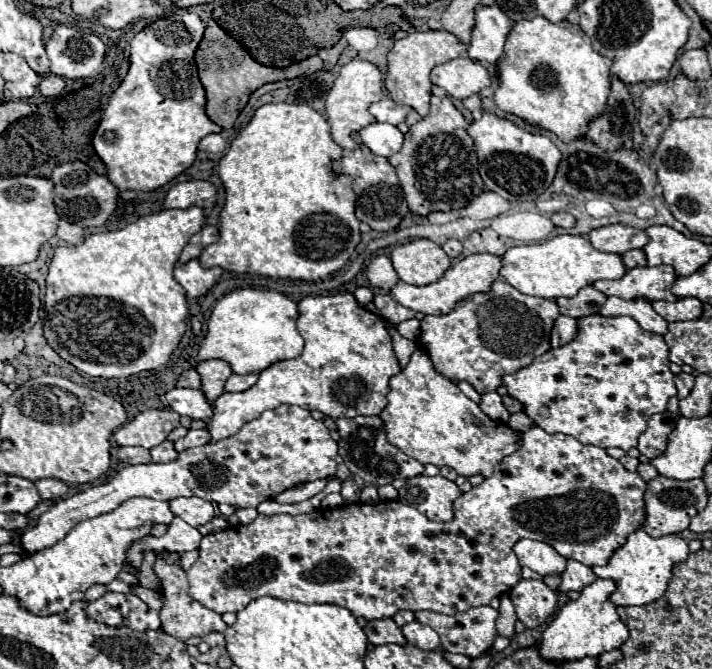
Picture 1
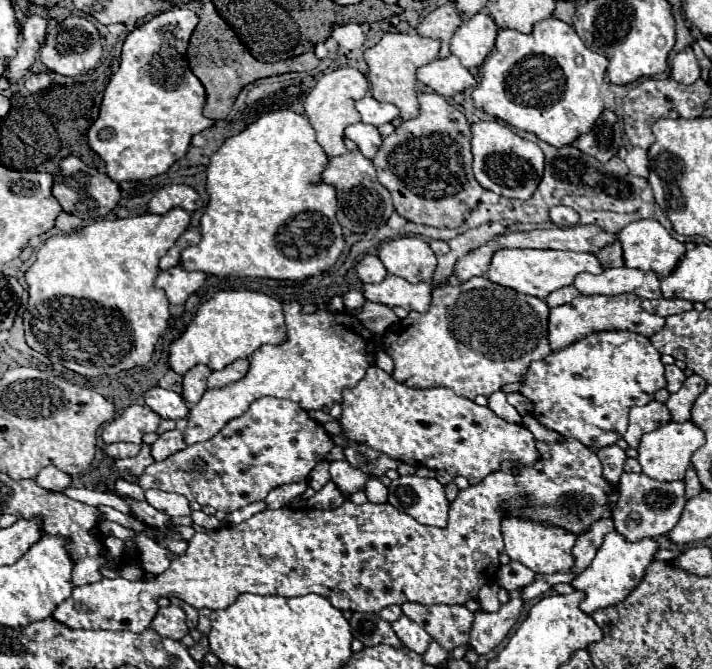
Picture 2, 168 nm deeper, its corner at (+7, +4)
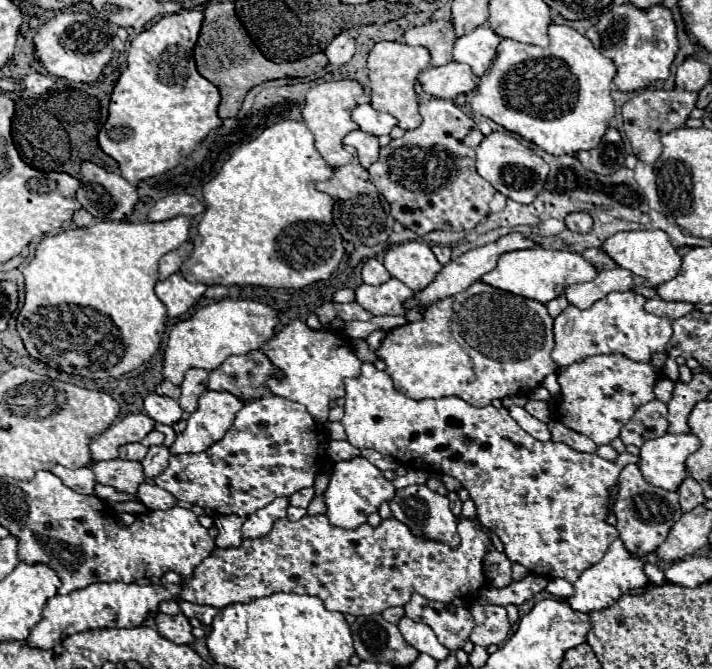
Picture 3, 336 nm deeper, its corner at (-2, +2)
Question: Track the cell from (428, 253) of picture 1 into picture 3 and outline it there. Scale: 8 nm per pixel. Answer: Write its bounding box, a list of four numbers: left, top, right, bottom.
[383,242,441,290]

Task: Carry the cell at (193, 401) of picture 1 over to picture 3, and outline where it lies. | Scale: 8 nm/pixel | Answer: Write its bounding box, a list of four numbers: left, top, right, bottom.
[143,394,183,426]

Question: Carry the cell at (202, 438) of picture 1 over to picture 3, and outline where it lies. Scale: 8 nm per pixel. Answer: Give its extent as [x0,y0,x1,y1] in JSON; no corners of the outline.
[141,446,169,480]

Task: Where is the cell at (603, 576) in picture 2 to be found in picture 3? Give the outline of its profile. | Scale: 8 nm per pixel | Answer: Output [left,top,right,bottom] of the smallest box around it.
[567,540,645,612]

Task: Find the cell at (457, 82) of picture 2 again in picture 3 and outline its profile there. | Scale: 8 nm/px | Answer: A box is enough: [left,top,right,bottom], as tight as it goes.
[419,62,477,100]

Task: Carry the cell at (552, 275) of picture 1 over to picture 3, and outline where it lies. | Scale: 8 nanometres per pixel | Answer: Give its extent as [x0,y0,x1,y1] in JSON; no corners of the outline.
[481,248,597,304]

